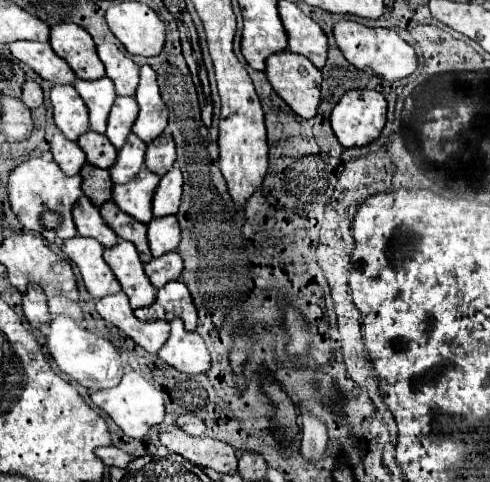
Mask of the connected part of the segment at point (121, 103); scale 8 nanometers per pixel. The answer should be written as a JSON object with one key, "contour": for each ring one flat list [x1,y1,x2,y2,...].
{"contour":[[116,97,110,117,108,117,108,131,106,137,116,149,122,149,132,125,138,117,138,103,134,97]]}

